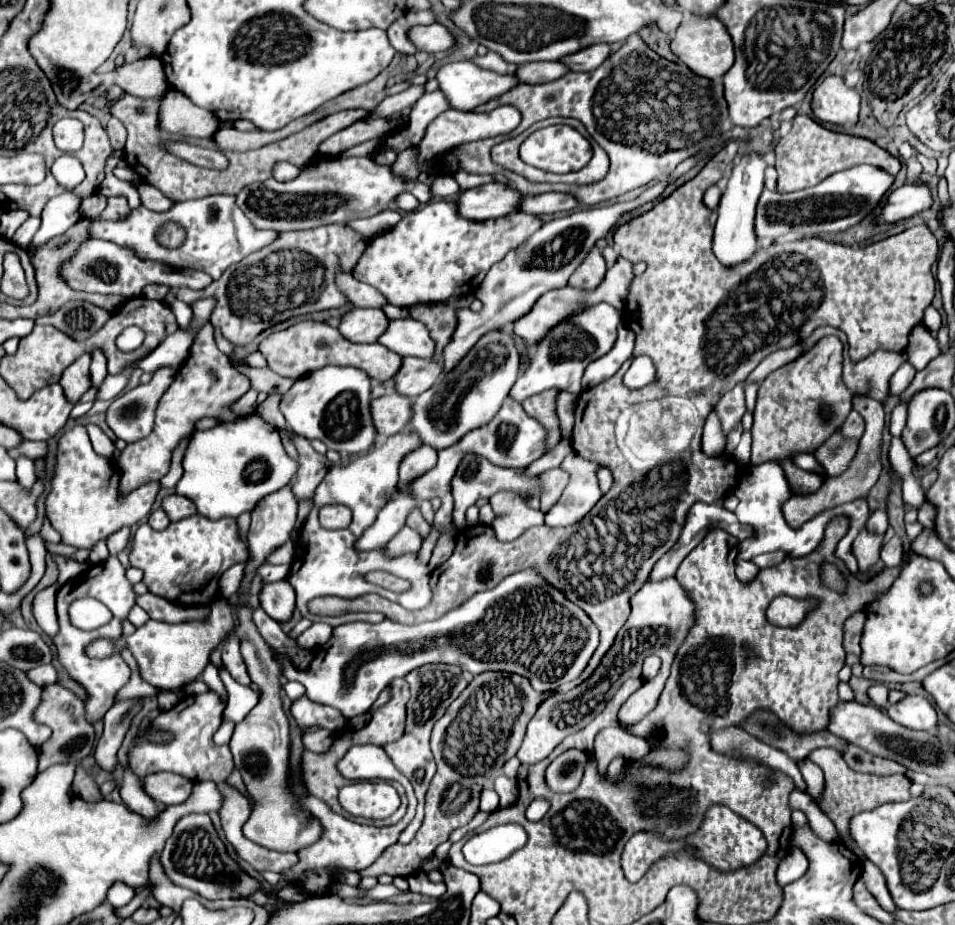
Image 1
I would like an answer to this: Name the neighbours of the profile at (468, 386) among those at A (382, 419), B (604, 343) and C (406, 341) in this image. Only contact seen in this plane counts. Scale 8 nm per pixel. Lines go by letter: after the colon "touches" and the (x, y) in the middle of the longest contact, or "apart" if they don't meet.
A: touches (411, 415)
B: touches (512, 385)
C: apart

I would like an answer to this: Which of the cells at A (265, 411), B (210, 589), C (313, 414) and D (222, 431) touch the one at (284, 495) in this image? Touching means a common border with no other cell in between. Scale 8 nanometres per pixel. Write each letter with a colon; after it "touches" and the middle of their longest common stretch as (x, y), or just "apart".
A: apart
B: touches (248, 552)
C: apart
D: touches (269, 494)

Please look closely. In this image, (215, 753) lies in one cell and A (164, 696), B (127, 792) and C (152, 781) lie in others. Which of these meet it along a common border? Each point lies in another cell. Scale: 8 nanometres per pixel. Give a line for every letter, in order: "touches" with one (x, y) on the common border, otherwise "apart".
A: touches (173, 706)
B: touches (134, 773)
C: touches (172, 772)

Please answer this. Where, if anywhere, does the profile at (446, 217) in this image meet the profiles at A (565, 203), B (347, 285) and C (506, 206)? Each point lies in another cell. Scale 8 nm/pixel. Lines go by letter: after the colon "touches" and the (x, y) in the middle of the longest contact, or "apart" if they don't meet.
A: touches (530, 213)
B: touches (371, 285)
C: touches (479, 220)

